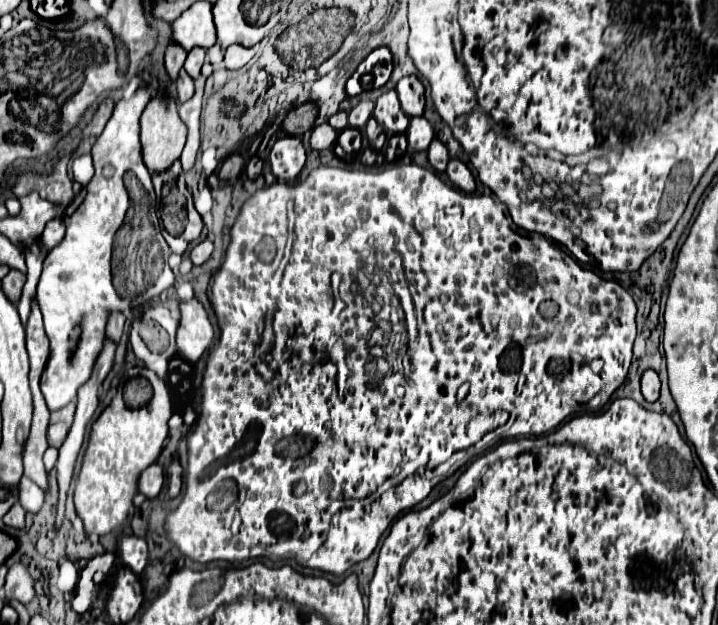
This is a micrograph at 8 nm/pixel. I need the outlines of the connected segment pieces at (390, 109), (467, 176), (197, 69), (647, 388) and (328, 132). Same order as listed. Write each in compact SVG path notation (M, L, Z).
M395 89L387 91L385 95L381 95L381 97L375 101L373 117L375 117L375 119L379 121L379 125L381 125L387 133L391 133L391 135L405 133L407 127L409 127L409 117L403 113Z
M451 159L447 165L447 175L451 179L451 183L455 183L459 189L463 189L465 193L473 193L475 191L475 179L471 175L471 171L467 169L465 163L461 163L459 159Z
M193 47L193 49L187 53L185 71L187 71L193 79L197 79L197 77L199 77L199 73L201 73L203 61L205 61L205 49L203 49L203 47Z
M647 369L643 373L643 379L641 379L641 391L643 391L645 401L649 401L649 403L657 401L659 399L659 389L661 389L659 375L653 369Z
M327 123L317 125L311 133L311 149L315 149L315 151L325 151L335 141L337 141L337 131L331 129L331 125L327 125Z

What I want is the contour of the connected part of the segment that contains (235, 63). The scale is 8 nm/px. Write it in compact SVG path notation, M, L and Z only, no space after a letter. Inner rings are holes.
M229 45L229 47L225 49L225 59L223 59L223 63L225 63L227 69L241 69L241 67L245 67L245 65L251 61L253 55L255 55L255 49L253 49L253 47Z

